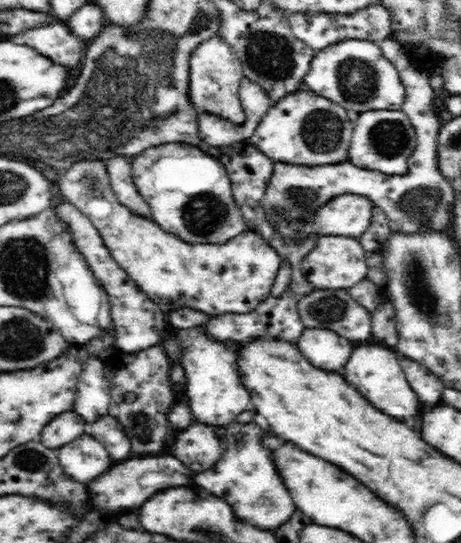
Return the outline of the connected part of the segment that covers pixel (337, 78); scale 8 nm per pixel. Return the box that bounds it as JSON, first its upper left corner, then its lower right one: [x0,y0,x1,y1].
[303,39,407,115]

